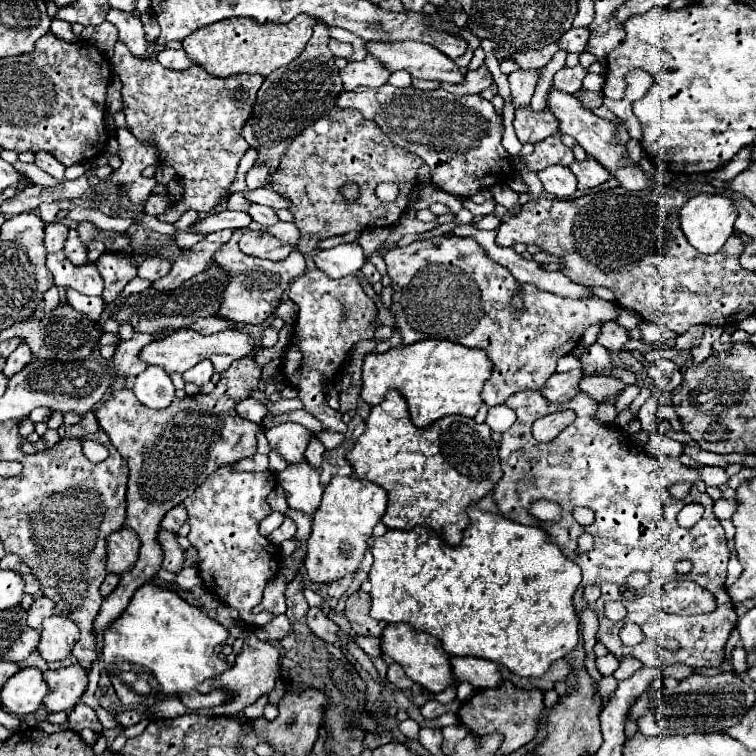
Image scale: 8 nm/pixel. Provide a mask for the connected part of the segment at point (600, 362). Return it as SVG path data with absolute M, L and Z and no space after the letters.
M595 343L595 345L591 345L591 347L585 349L583 361L589 367L589 375L593 375L595 371L601 371L601 369L613 367L611 357L609 357L609 351L603 345L599 345L599 343Z

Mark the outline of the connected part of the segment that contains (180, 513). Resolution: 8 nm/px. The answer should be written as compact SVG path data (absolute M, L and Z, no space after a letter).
M181 503L181 505L173 507L173 509L163 517L161 527L167 529L167 531L171 531L171 533L177 533L179 527L185 523L185 519L187 519L187 509L185 509L185 505Z

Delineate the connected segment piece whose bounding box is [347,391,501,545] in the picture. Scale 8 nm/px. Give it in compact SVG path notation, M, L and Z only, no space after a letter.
M399 391L387 393L383 403L371 409L369 419L365 421L365 433L357 439L355 447L347 453L349 463L355 469L355 477L373 481L381 485L387 495L387 511L383 515L383 523L389 529L413 529L417 525L433 529L445 543L457 545L463 539L463 529L469 525L465 509L479 499L483 499L499 481L501 477L501 461L499 449L491 441L491 429L487 423L475 423L469 417L461 415L447 415L439 419L435 425L419 429L411 423L407 401Z

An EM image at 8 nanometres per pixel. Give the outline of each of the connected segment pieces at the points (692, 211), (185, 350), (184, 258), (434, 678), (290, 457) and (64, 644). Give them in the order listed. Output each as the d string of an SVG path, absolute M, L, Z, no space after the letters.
M709 193L691 197L679 209L681 229L699 253L717 253L733 233L735 217L737 213L731 199Z
M181 329L177 333L169 333L161 337L161 341L153 341L145 345L145 349L141 351L141 361L147 361L147 365L159 365L171 375L171 373L185 373L187 369L195 367L201 359L211 359L215 371L223 373L235 359L249 355L253 349L255 349L253 337L241 331L229 329L225 333L221 331L213 335L201 335L201 333L193 333L191 329Z
M223 229L221 233L211 233L207 235L203 241L195 243L193 247L181 251L171 267L171 271L157 279L153 283L155 289L163 291L163 289L175 289L179 287L183 281L195 277L197 273L205 271L211 263L213 263L213 253L217 253L217 249L221 249L231 237L231 229Z
M393 623L393 625L387 625L383 631L381 649L387 657L391 657L395 663L399 663L405 669L407 677L411 677L427 693L439 693L439 691L449 689L449 685L453 685L453 667L449 665L451 657L449 657L449 653L445 653L441 641L437 641L437 637L417 631L405 623Z
M283 423L265 431L265 437L273 451L277 451L289 465L305 461L305 449L311 441L311 431L299 423Z
M53 615L43 621L41 629L41 643L39 653L45 661L61 661L71 655L73 645L81 631L77 629L75 621L69 621L65 615Z

